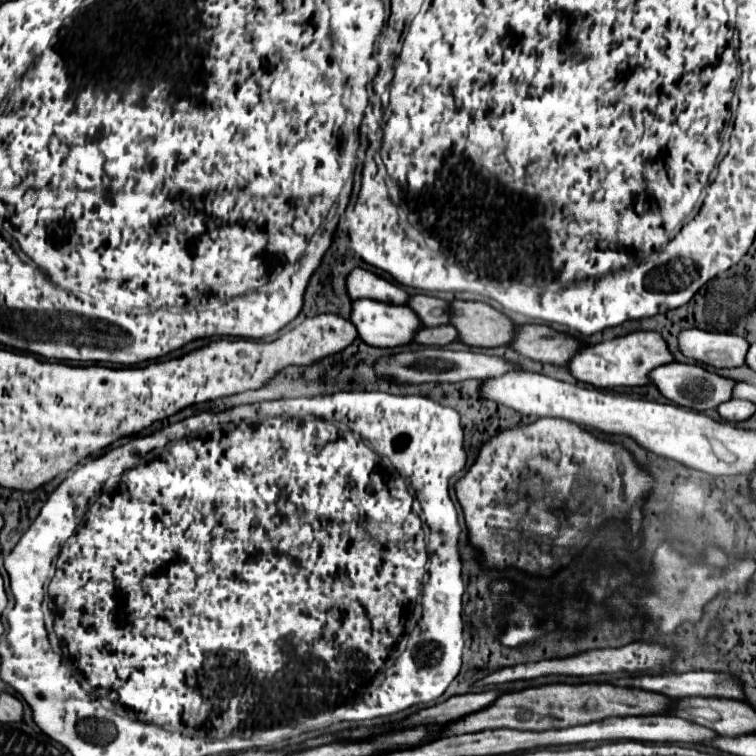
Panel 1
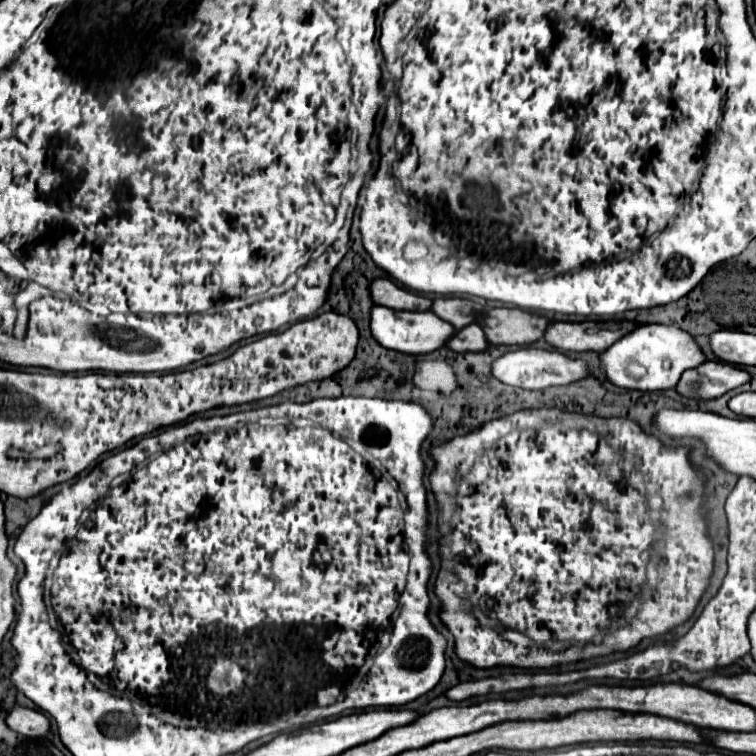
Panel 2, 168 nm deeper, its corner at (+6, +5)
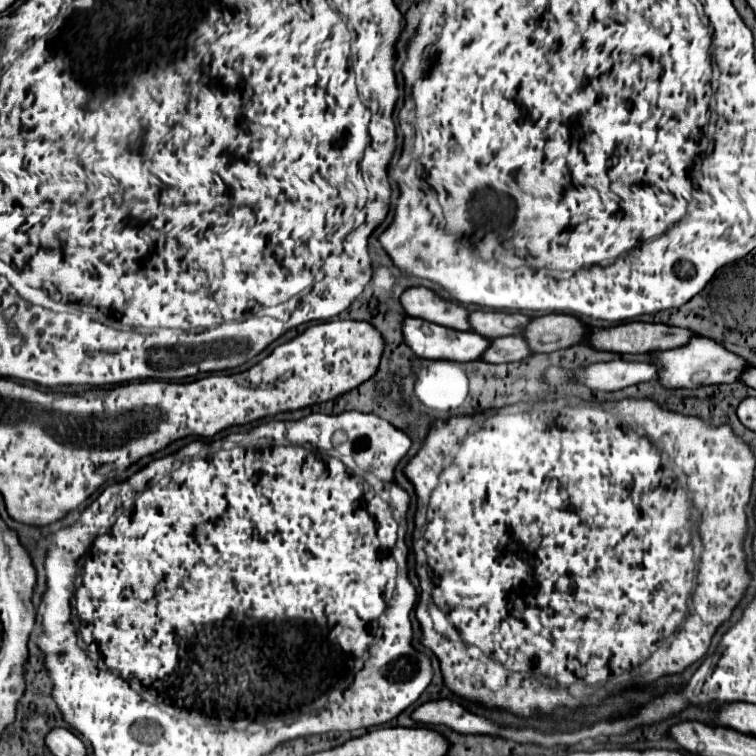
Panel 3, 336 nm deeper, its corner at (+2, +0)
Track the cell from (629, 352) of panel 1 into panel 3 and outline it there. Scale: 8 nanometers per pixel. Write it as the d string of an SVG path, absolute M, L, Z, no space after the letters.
M694 337L688 345L670 349L670 351L658 351L650 353L654 363L658 365L658 381L664 387L686 387L696 389L702 385L716 385L716 383L734 383L742 375L742 371L748 369L748 363L738 357L736 353L728 351L722 343L716 343L706 337Z

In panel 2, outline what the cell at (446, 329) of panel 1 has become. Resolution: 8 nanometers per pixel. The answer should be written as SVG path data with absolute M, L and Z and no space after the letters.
M474 322L474 324L468 324L468 326L456 330L446 340L446 346L454 352L476 352L476 350L486 350L488 342L484 338L482 328Z

